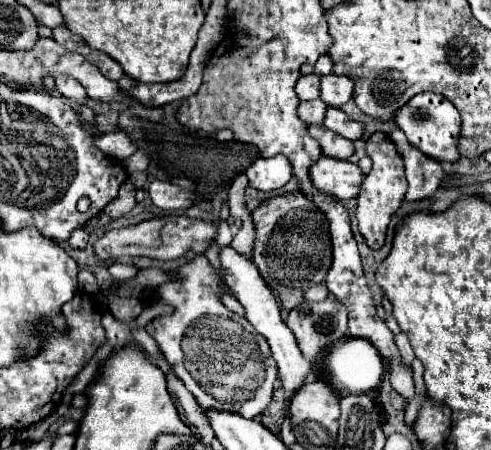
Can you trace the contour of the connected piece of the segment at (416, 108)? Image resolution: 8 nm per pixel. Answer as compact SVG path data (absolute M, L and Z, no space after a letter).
M435 92L413 96L411 102L407 102L395 114L395 124L399 124L399 128L405 132L411 146L417 146L423 154L435 160L447 160L447 162L455 162L459 158L459 152L457 152L457 138L461 130L459 120L461 118L455 106L447 98L441 98L441 94L435 94Z

